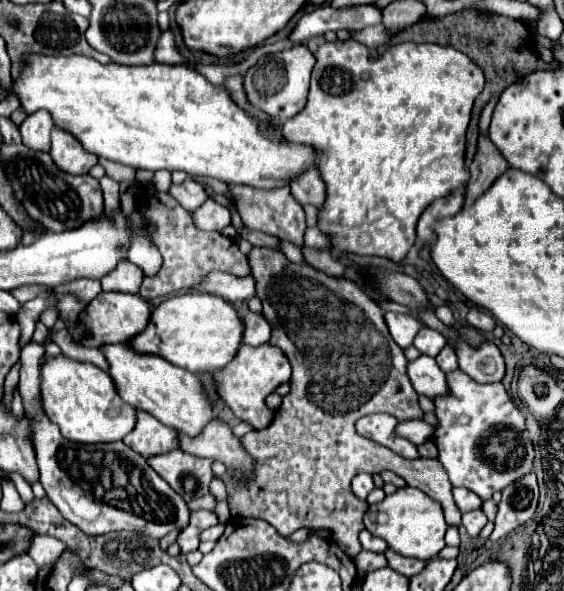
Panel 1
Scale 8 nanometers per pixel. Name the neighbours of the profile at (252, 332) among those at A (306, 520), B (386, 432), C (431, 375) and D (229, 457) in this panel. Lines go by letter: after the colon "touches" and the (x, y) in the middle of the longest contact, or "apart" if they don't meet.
A: touches (269, 326)
B: apart
C: apart
D: apart

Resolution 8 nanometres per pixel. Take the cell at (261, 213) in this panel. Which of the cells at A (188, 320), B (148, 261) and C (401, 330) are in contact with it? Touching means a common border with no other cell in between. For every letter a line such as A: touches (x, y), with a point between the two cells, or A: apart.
A: apart
B: apart
C: apart

